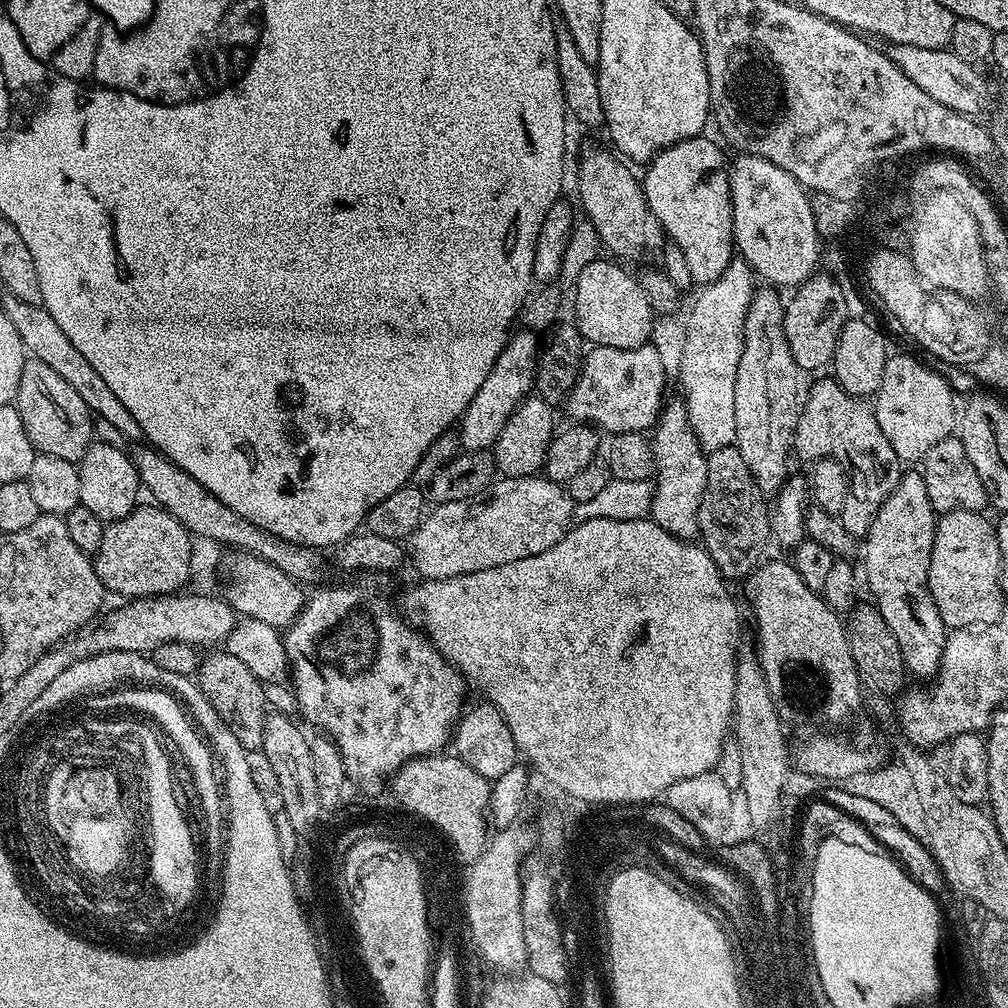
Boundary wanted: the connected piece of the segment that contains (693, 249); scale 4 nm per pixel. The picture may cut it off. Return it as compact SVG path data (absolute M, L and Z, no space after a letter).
M704 134L692 136L688 140L664 148L657 156L652 157L647 165L648 173L642 176L645 200L648 203L651 219L655 223L657 220L668 231L667 239L682 246L682 254L686 254L686 266L690 266L693 281L700 286L712 284L734 259L732 195L728 181L730 164L727 159L724 161L723 150L706 137Z

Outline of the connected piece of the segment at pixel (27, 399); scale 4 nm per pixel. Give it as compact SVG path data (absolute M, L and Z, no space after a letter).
M33 358L25 359L14 403L22 418L22 426L26 426L26 434L37 453L54 454L54 458L66 458L66 462L76 464L93 444L92 411L82 402L78 391L57 371L50 370L46 363Z

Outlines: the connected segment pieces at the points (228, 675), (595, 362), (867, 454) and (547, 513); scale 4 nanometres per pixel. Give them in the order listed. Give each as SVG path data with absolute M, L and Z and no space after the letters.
M226 650L212 652L208 657L201 659L198 671L194 679L200 685L204 700L226 722L226 726L242 742L242 746L249 752L259 752L264 742L264 723L266 711L264 712L265 685L254 673L244 665L240 659L234 658Z
M650 343L630 350L596 346L585 355L580 376L568 395L566 409L573 421L595 425L604 434L644 432L660 419L666 403L664 380L662 358Z
M835 379L820 380L812 389L807 389L806 399L799 409L796 418L796 433L792 436L792 447L795 455L801 456L805 462L814 460L833 459L843 462L854 473L854 480L860 483L860 489L849 491L846 498L846 506L842 506L838 517L842 526L846 526L846 534L853 538L867 536L872 520L878 514L880 503L884 501L885 495L892 491L902 475L901 461L897 460L890 442L886 442L886 434L882 434L882 426L878 426L875 407L867 399L852 396Z
M541 475L501 477L493 483L491 492L482 499L435 505L410 533L406 548L418 576L427 580L445 580L458 574L493 569L520 558L533 557L561 540L575 513L575 501L567 487Z

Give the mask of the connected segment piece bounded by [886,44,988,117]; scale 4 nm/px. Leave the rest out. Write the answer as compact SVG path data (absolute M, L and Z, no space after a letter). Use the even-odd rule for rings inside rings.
M888 44L886 51L889 58L894 62L894 66L898 66L898 70L902 70L902 74L906 74L906 76L918 86L922 86L922 90L926 90L926 94L930 94L930 98L934 98L934 102L946 106L951 112L960 112L964 116L975 117L977 114L980 114L976 112L982 111L983 108L987 106L988 80L980 73L981 69L975 64L958 58L958 54L954 54L948 48L927 48L926 46Z

